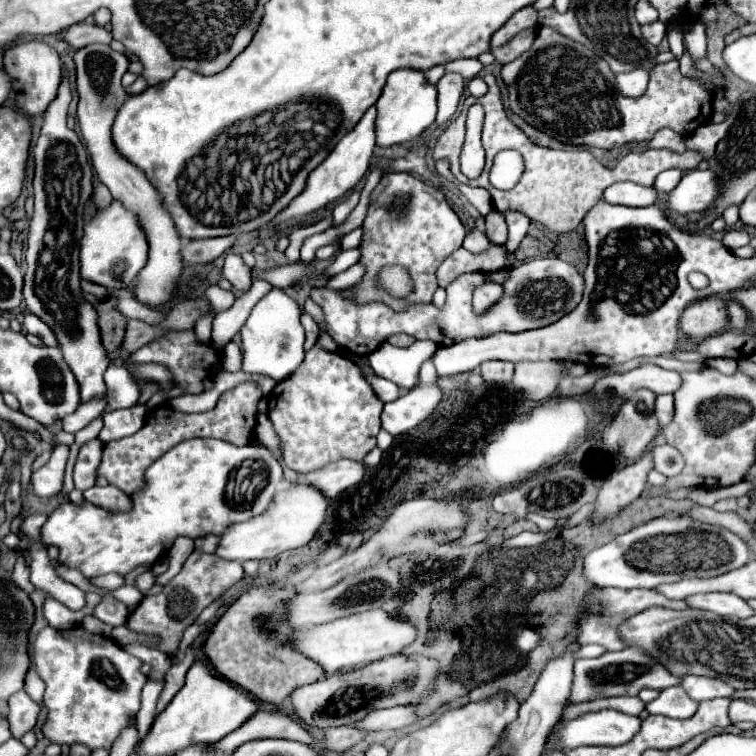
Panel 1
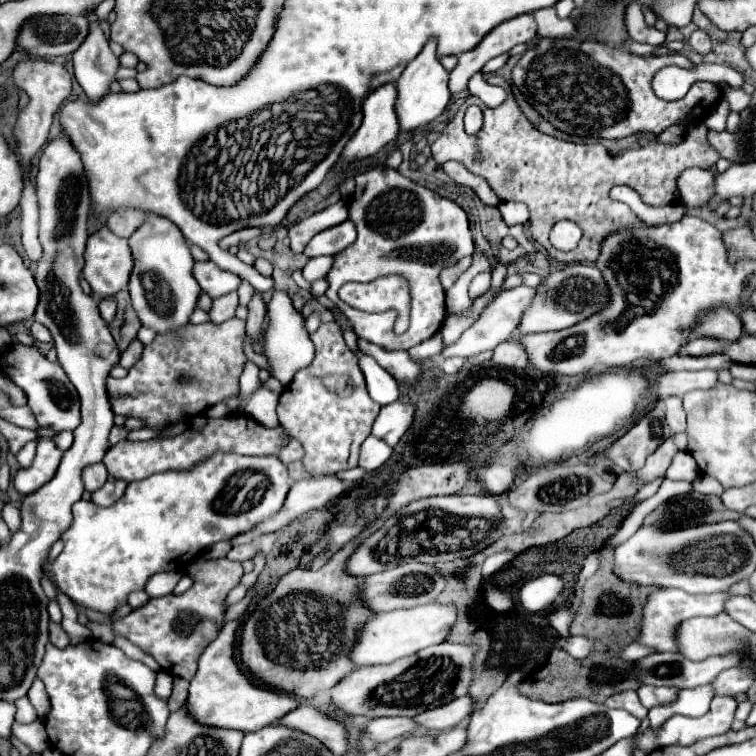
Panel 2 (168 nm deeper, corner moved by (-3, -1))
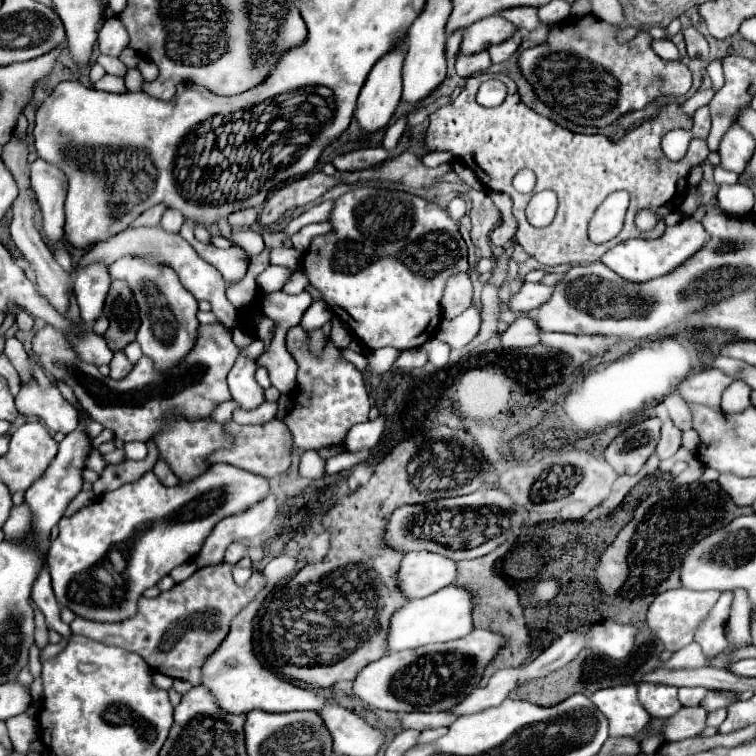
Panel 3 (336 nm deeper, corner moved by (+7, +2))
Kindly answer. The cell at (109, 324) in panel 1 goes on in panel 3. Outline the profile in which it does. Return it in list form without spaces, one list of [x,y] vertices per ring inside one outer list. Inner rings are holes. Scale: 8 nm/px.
[[[122,280],[112,282],[108,298],[106,298],[104,314],[110,320],[110,326],[104,334],[108,348],[114,352],[124,350],[124,346],[136,338],[136,330],[140,326],[138,306],[136,306],[126,282],[122,282]]]

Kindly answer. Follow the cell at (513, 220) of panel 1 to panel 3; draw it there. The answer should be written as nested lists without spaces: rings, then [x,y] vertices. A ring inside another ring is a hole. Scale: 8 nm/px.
[[[472,304],[460,316],[452,320],[442,320],[436,338],[446,342],[450,348],[462,348],[478,334],[480,322],[480,310],[476,308],[476,304]]]

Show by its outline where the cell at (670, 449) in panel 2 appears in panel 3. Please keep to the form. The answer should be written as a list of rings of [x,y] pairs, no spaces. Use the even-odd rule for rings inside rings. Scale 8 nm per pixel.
[[[666,420],[662,424],[662,436],[660,436],[658,446],[656,446],[656,456],[660,460],[672,458],[676,454],[676,450],[680,448],[680,436],[682,436],[682,432],[670,420]]]

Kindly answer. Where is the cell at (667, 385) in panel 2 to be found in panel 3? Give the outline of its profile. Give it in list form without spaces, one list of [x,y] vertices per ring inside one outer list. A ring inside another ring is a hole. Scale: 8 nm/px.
[[[704,368],[696,374],[686,376],[678,388],[676,394],[682,396],[688,402],[702,402],[708,406],[720,406],[720,396],[726,386],[730,386],[734,378],[726,376],[722,370],[716,368]]]

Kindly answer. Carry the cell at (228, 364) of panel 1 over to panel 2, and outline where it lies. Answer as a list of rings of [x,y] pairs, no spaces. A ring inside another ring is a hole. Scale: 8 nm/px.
[[[248,361],[246,369],[244,369],[242,377],[240,377],[240,401],[246,399],[252,393],[252,389],[258,387],[256,383],[258,383],[258,367],[252,361]]]

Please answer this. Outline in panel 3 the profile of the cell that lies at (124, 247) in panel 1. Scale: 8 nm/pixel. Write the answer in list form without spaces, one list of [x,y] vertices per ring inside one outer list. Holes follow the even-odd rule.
[[[94,262],[90,266],[78,266],[74,276],[74,294],[80,306],[80,316],[86,324],[92,324],[104,308],[106,294],[110,290],[110,274],[106,264]]]

